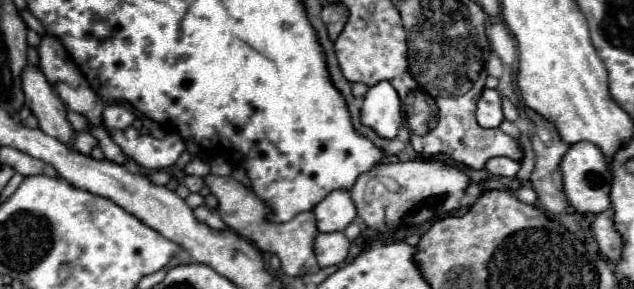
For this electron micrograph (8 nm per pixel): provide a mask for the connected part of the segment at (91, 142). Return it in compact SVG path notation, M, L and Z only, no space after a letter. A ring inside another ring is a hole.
M77 131L73 135L73 147L81 153L91 153L91 149L97 145L97 141L87 131Z

